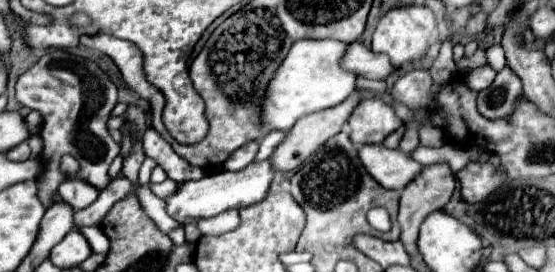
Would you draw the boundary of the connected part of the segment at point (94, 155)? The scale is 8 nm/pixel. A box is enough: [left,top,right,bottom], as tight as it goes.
[16,49,120,207]

